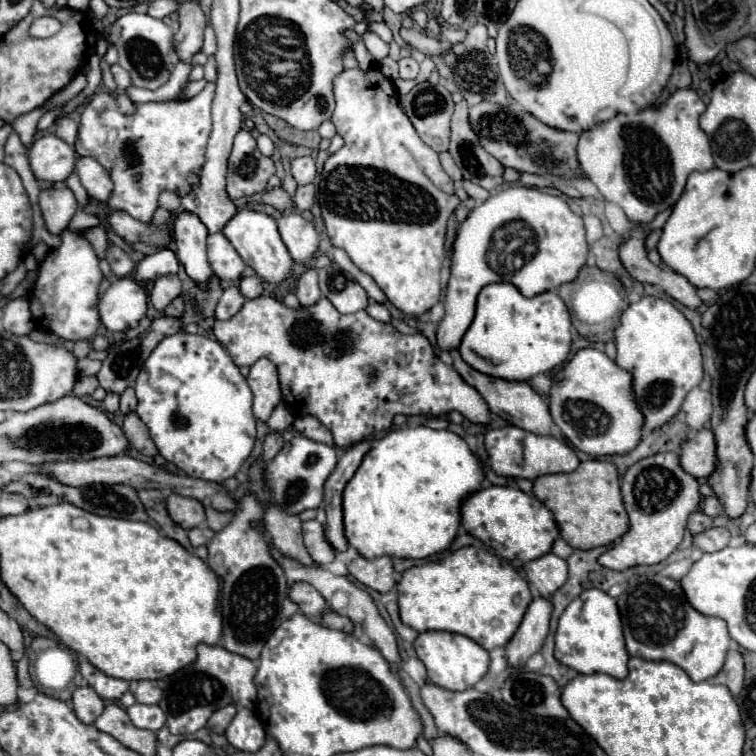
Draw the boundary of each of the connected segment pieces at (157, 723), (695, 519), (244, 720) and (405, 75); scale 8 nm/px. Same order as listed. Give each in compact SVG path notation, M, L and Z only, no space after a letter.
M135 703L127 709L131 721L135 727L139 729L149 729L149 731L159 731L165 723L167 723L167 717L165 713L161 711L159 705L141 705L141 703Z
M695 511L695 513L689 515L689 523L687 525L689 525L691 533L695 535L695 533L701 533L701 531L709 529L713 525L713 519L709 515L705 515L703 511Z
M245 707L237 711L237 715L233 717L231 725L225 731L225 737L235 749L247 751L247 753L259 751L267 739L263 723L257 717L257 713Z
M413 57L399 59L399 77L401 79L415 79L419 73L419 63Z

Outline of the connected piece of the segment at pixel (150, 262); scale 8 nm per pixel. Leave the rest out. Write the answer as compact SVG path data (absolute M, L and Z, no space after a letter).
M169 247L159 249L153 255L147 255L139 265L137 265L137 279L139 281L153 281L161 275L167 273L177 273L181 267L175 251L171 251Z

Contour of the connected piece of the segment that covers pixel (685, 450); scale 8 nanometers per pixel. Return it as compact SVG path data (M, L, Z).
M701 429L681 443L681 467L693 477L707 477L715 469L715 441L709 429Z

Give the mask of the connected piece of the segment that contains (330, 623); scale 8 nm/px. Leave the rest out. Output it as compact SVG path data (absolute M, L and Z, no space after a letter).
M331 609L321 615L319 623L321 623L323 627L337 629L337 631L343 631L343 633L351 633L351 631L353 631L353 623L351 623L347 617L343 617L343 615L339 615L339 613L331 611Z

